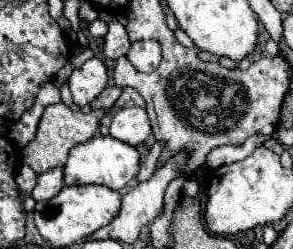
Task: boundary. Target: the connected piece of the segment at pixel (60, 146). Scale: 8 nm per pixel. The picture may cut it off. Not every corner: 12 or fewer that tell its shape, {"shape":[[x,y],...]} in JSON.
{"shape":[[47,106],[23,164],[37,174],[63,166],[93,138],[99,116]]}

